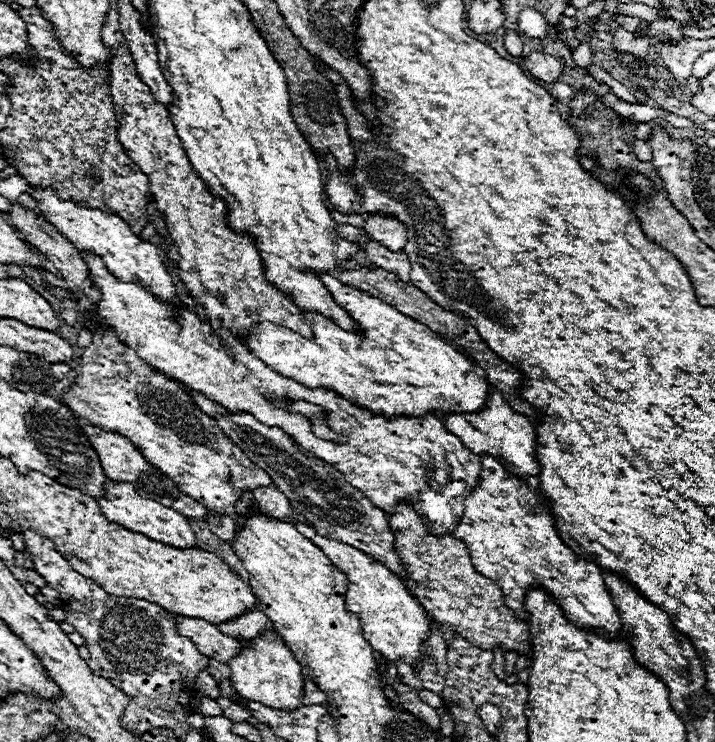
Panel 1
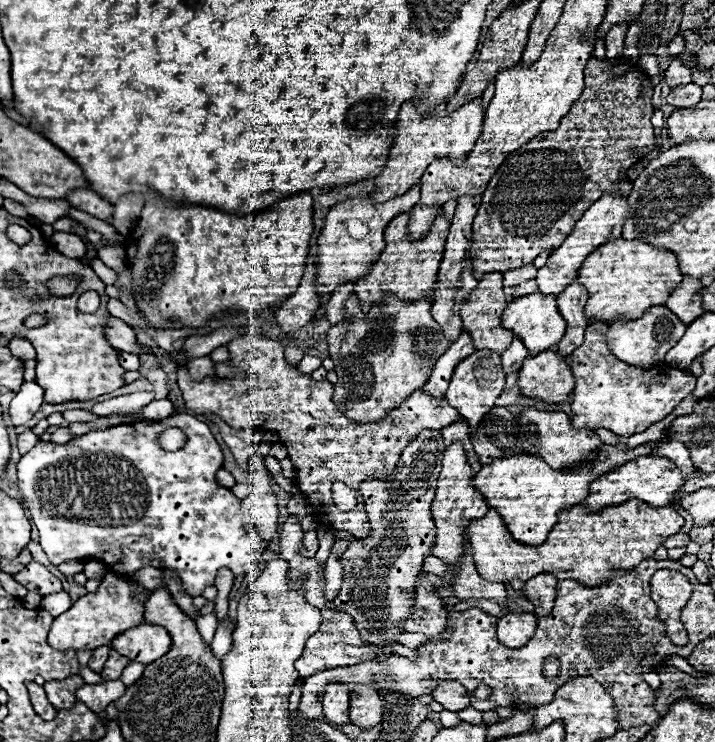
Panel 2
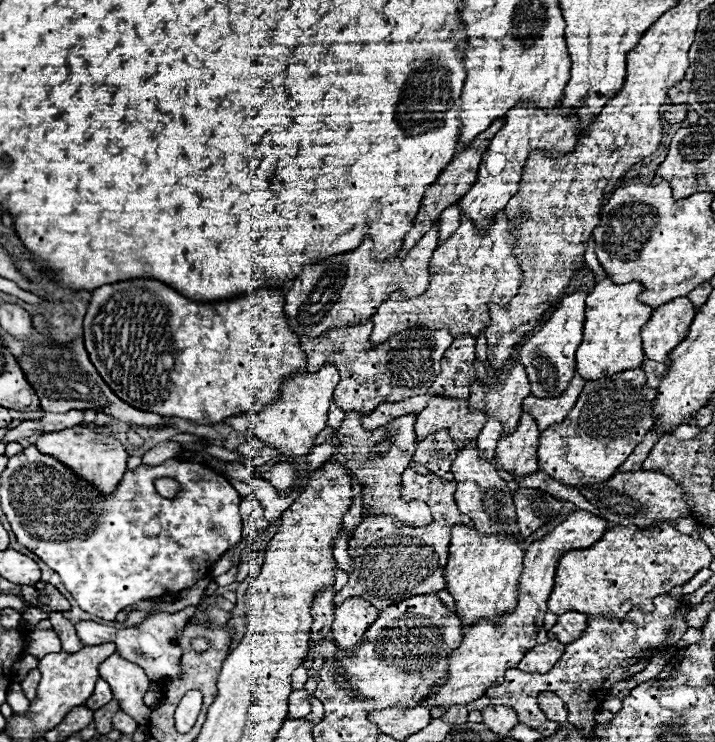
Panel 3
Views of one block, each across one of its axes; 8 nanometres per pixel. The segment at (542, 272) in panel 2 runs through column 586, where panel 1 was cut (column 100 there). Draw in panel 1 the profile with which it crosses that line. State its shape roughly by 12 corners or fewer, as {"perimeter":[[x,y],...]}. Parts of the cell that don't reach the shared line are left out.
{"perimeter":[[30,188],[40,212],[76,248],[102,256],[122,282],[166,302],[176,288],[158,258],[116,214]]}

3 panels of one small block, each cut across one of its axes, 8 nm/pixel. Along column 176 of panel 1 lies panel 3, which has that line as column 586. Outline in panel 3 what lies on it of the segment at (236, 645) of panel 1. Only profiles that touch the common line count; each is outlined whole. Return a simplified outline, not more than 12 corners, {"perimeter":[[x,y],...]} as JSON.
{"perimeter":[[566,612],[548,630],[550,640],[570,644],[584,634],[588,616]]}

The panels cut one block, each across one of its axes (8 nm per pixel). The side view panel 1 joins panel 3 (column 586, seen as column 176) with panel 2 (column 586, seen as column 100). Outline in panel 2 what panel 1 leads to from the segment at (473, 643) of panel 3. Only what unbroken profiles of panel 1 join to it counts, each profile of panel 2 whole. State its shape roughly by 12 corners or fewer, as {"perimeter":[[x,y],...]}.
{"perimeter":[[640,456],[592,480],[588,512],[636,498],[666,506],[684,478],[672,460]]}

